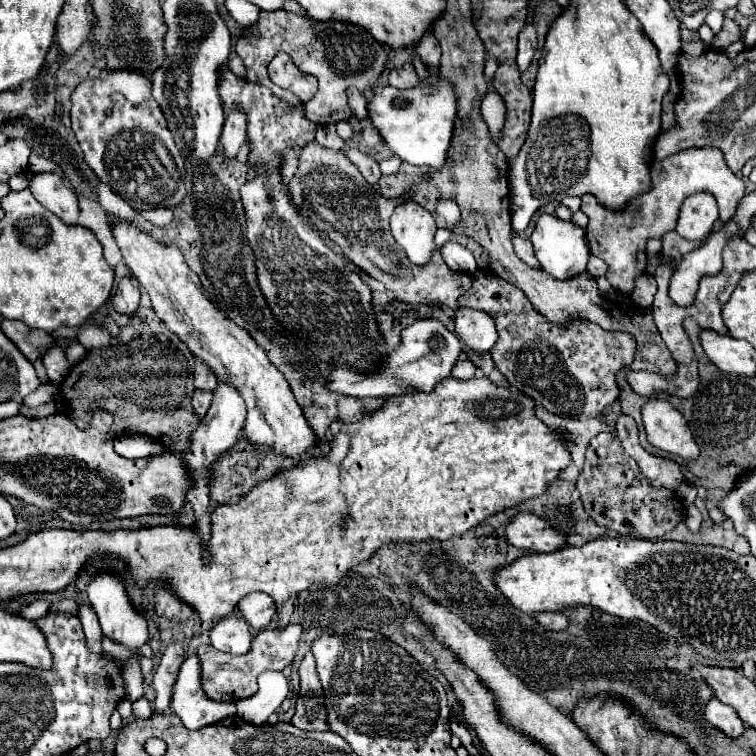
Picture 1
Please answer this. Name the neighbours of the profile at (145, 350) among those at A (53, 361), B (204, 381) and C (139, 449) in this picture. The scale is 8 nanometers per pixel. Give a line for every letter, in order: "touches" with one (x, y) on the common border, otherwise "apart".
A: touches (65, 377)
B: touches (192, 373)
C: touches (143, 434)

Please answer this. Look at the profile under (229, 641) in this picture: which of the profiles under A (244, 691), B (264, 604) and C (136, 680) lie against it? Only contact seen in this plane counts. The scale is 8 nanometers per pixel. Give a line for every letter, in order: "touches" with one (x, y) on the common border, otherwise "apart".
A: touches (230, 652)
B: touches (246, 621)
C: apart

